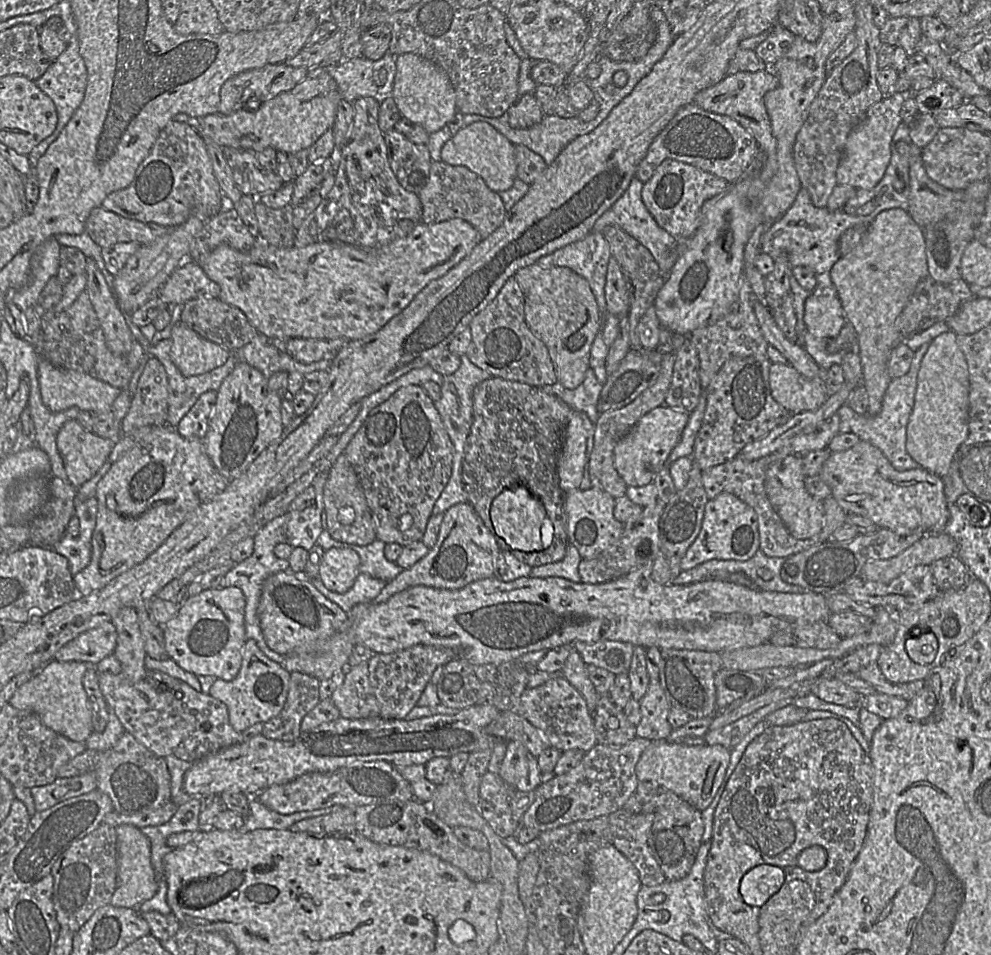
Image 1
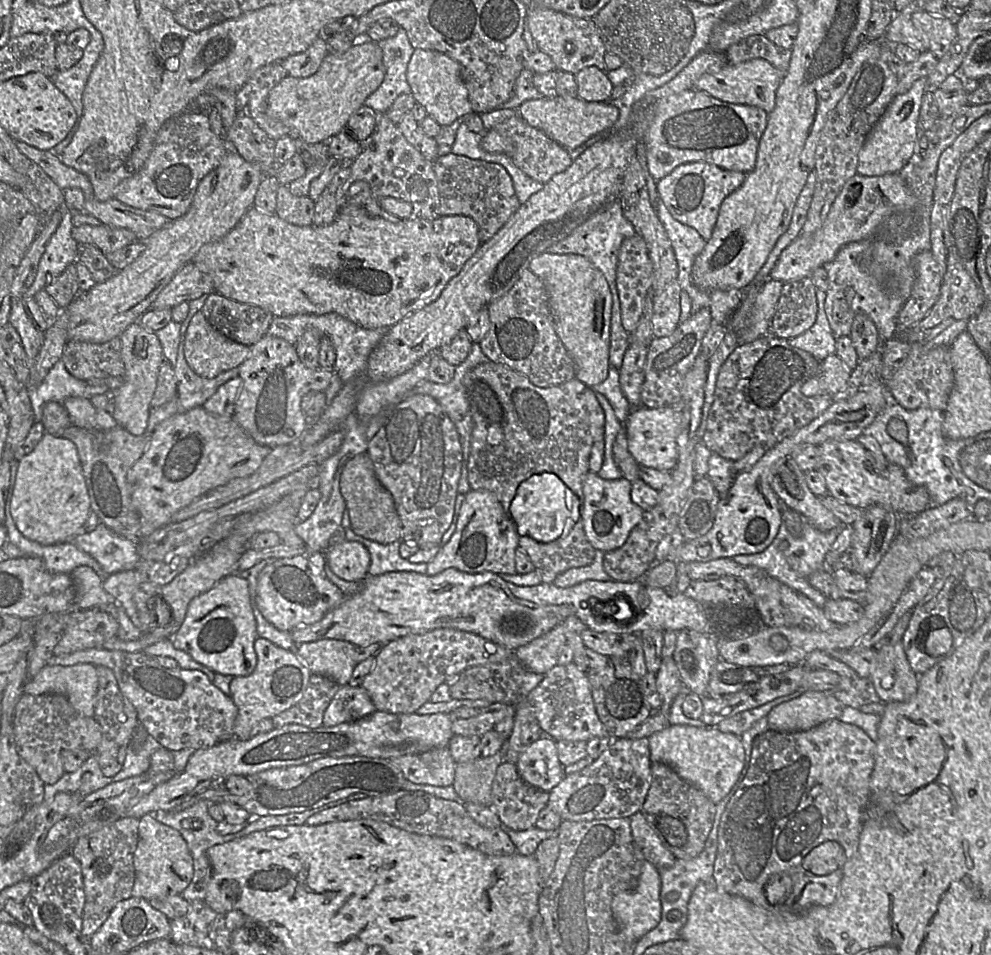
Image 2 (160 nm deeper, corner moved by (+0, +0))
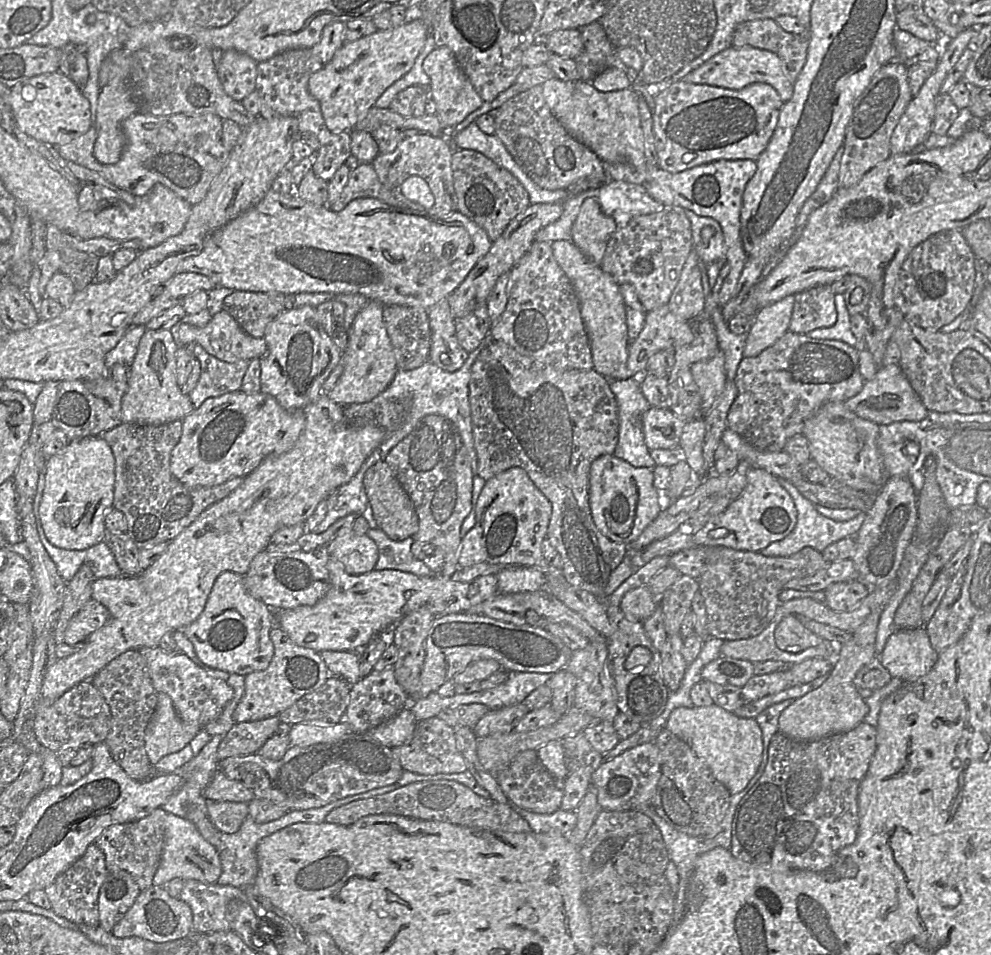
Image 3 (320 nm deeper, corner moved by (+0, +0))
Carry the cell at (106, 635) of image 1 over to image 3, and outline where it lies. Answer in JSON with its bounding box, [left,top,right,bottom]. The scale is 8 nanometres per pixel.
[61,598,110,645]

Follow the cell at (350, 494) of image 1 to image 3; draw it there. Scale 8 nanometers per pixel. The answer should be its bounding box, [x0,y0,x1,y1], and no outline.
[363,461,419,541]

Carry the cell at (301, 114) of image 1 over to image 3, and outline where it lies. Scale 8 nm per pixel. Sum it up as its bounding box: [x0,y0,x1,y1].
[308,19,428,133]

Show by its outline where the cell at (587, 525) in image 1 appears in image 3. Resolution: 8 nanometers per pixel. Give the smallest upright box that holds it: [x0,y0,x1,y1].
[590,454,667,544]

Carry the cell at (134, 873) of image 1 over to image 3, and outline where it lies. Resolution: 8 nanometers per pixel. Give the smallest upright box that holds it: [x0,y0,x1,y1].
[152,813,222,886]

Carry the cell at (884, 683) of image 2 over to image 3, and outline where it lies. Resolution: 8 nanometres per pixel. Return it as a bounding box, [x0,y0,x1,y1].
[878,627,939,682]

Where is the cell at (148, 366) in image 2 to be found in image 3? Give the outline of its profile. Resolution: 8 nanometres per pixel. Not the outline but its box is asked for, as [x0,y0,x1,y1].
[121,330,195,426]

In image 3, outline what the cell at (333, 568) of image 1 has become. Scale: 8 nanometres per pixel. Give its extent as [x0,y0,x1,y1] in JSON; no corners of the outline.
[329,531,379,575]

